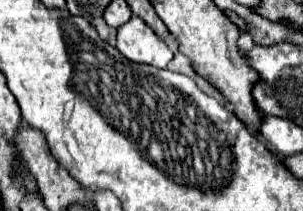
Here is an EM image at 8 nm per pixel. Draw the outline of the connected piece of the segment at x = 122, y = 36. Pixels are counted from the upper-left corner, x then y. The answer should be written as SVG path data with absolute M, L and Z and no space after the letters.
M131 16L129 22L117 28L117 50L131 62L157 68L167 68L173 58L171 48L139 16Z

